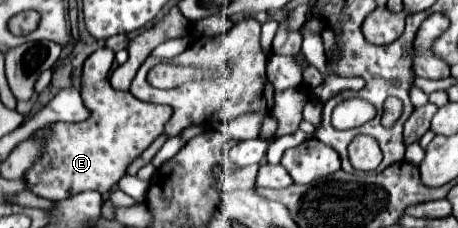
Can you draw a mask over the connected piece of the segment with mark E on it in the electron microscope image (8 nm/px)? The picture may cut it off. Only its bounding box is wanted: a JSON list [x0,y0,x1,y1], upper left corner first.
[25,47,173,201]

